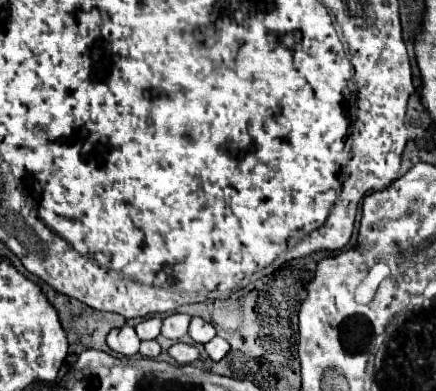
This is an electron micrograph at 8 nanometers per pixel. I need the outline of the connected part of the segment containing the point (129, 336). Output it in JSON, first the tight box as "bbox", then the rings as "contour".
{"bbox":[106,327,140,355],"contour":[[[118,327],[118,329],[112,329],[106,337],[106,343],[112,351],[120,353],[120,355],[136,355],[138,353],[138,345],[140,345],[140,339],[136,335],[136,331],[132,327]]]}

